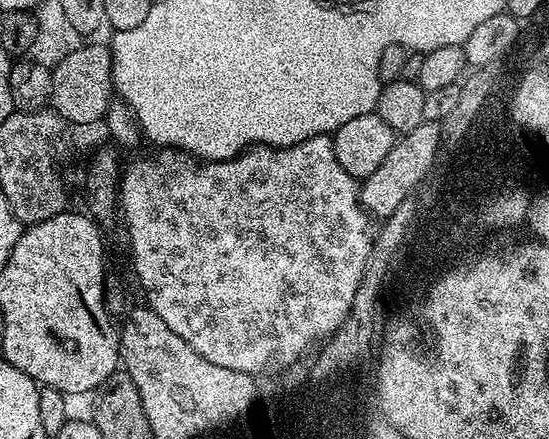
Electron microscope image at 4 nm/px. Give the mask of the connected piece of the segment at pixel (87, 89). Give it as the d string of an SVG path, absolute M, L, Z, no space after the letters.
M84 43L53 68L54 86L51 87L49 104L53 112L64 118L74 127L94 125L103 120L112 104L114 76L110 50L105 44Z

